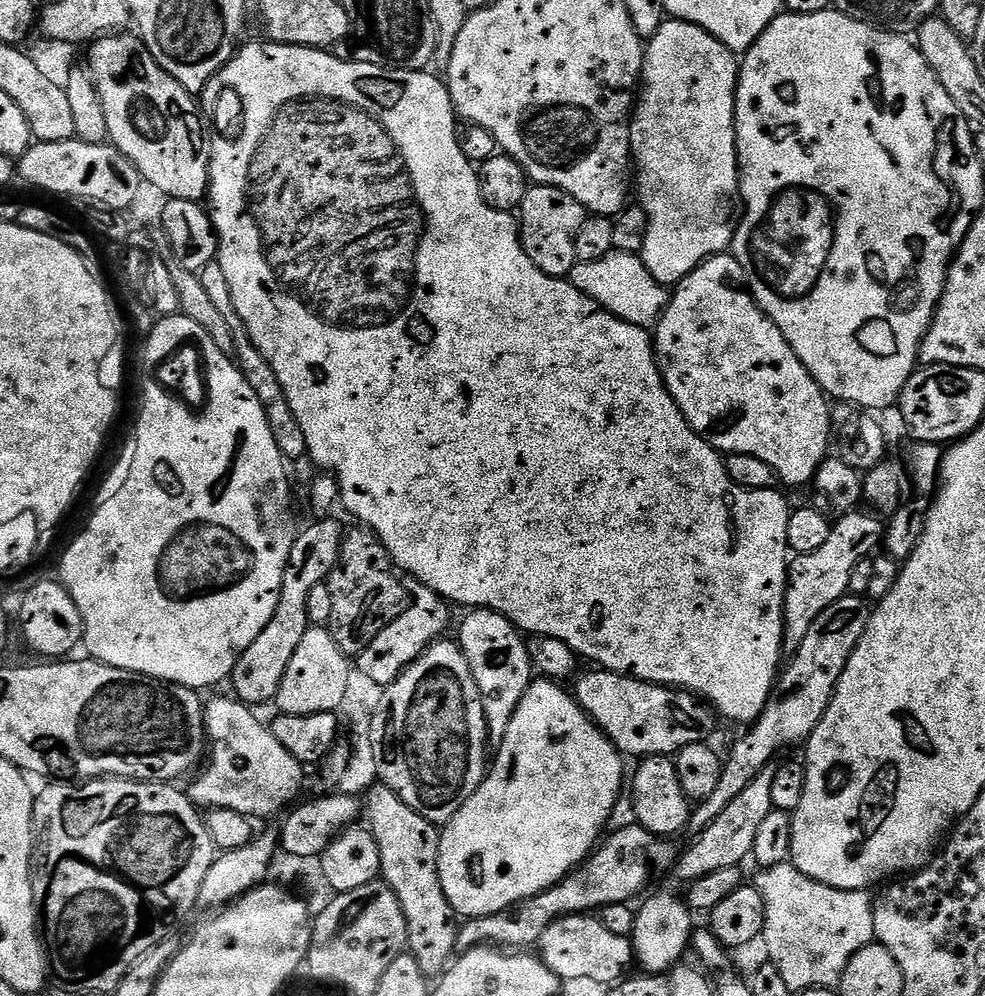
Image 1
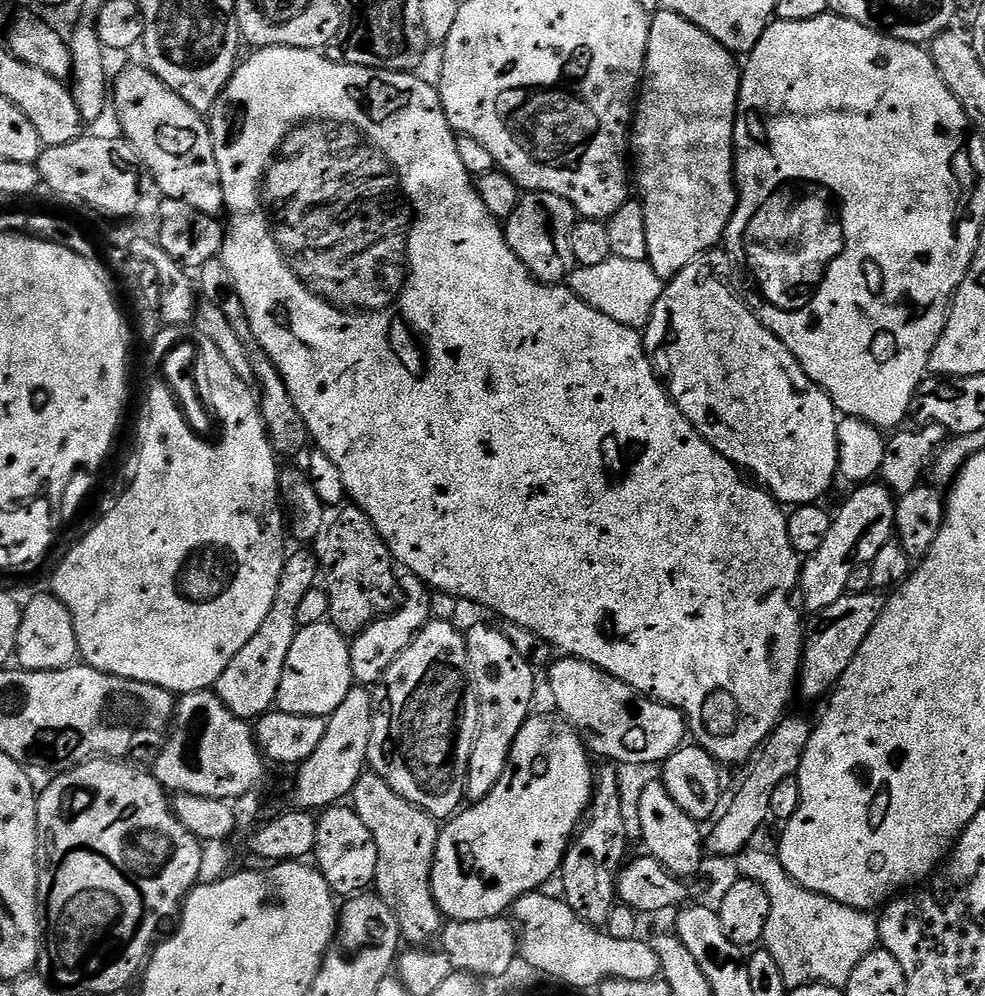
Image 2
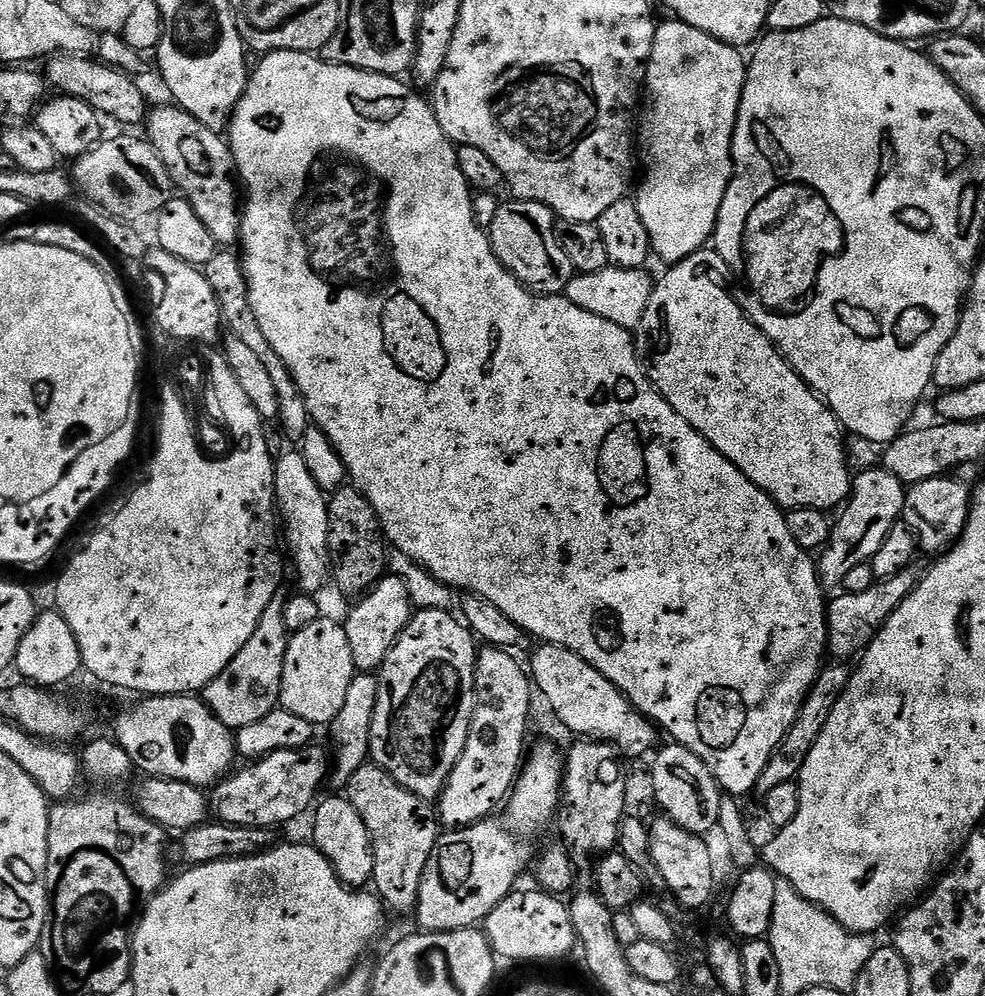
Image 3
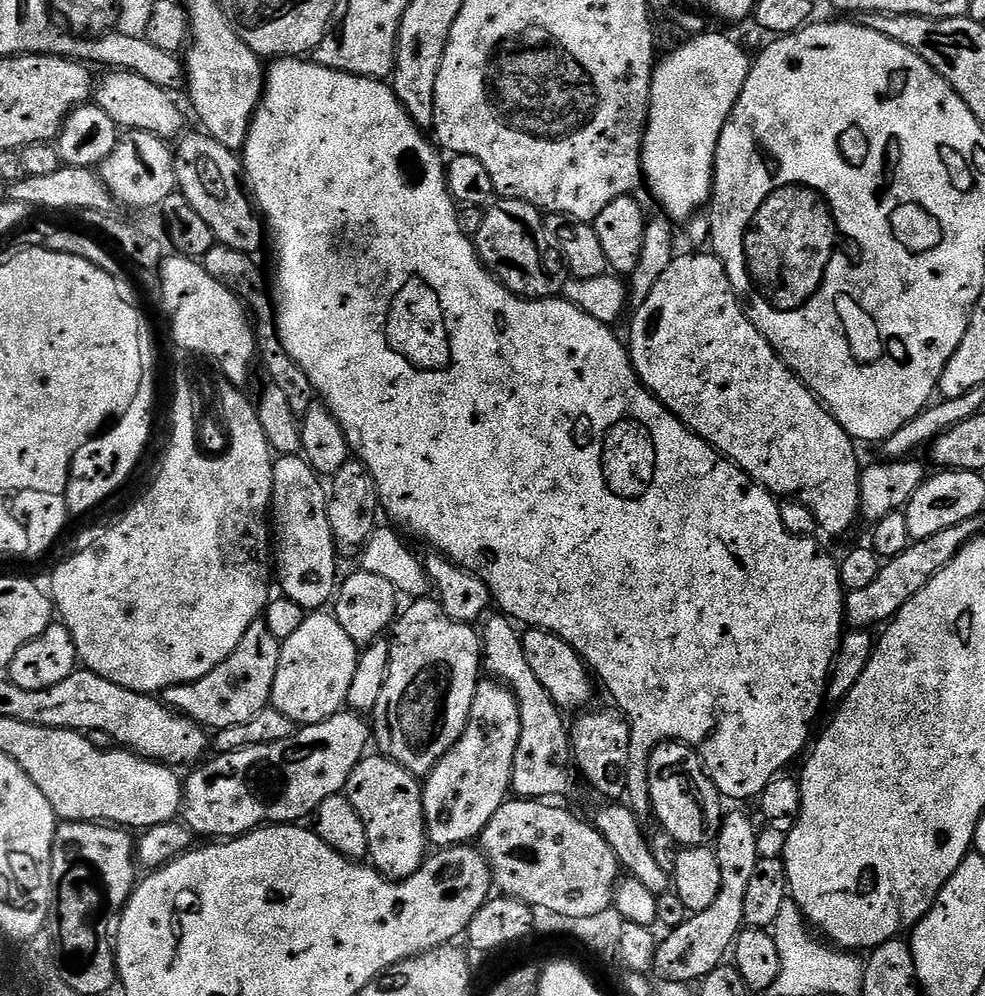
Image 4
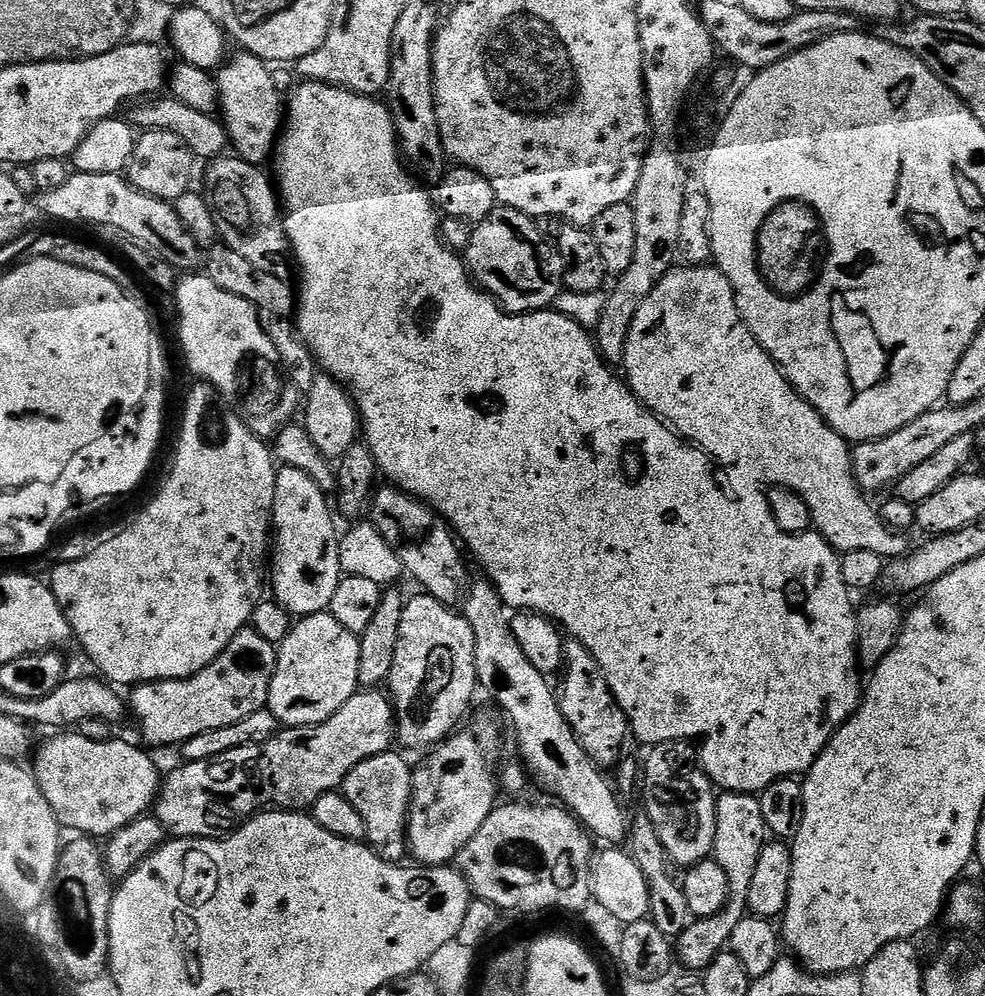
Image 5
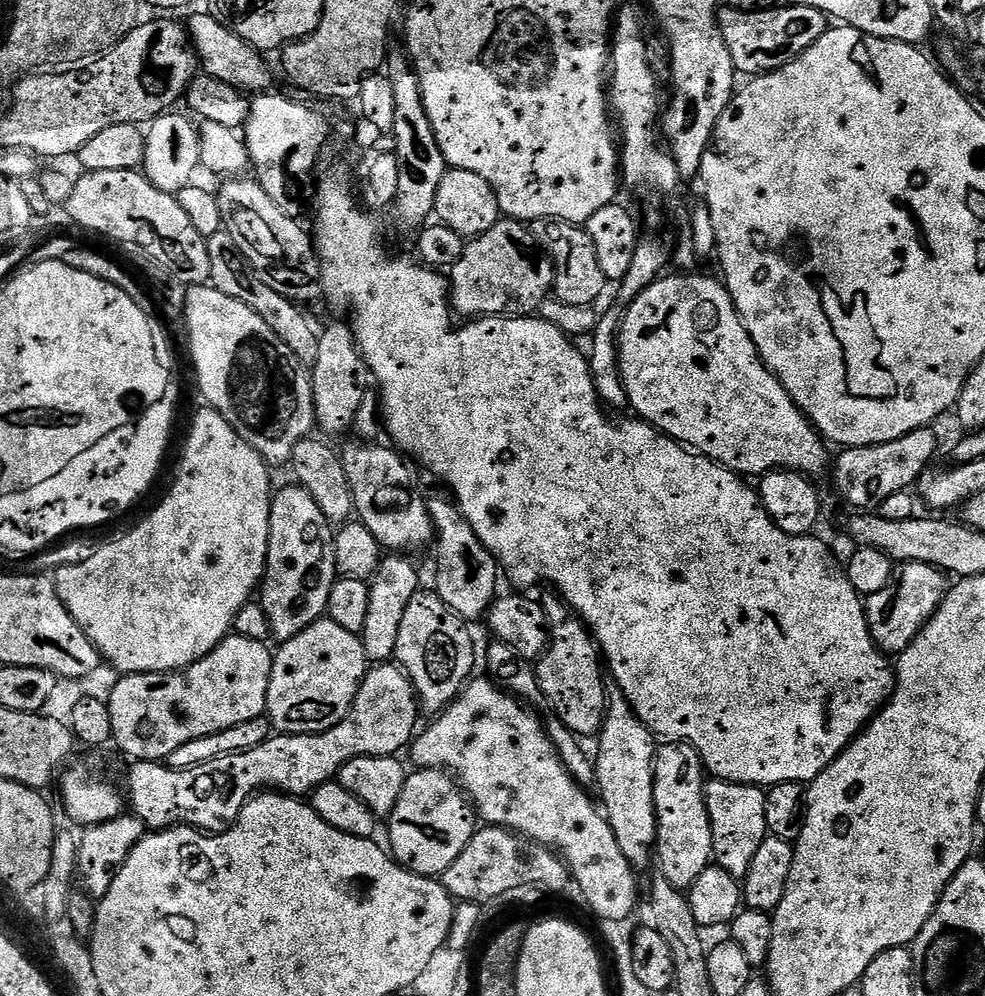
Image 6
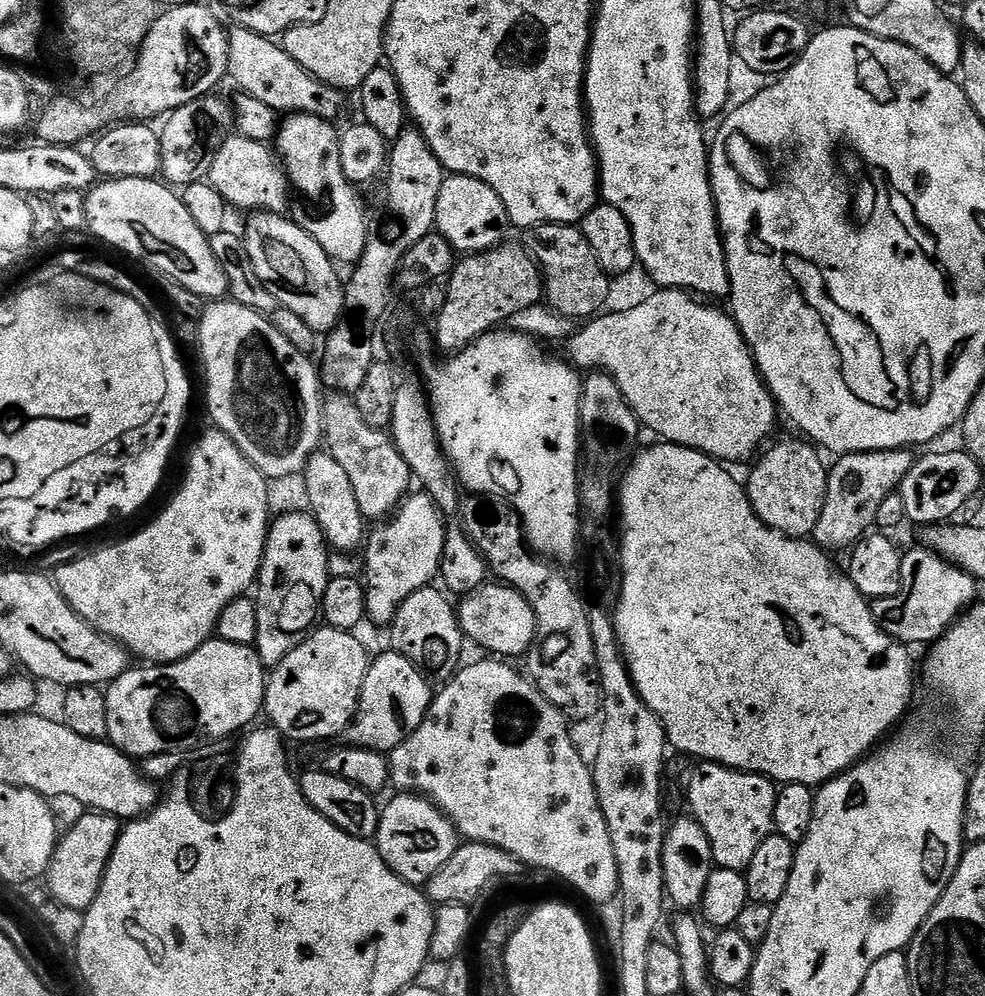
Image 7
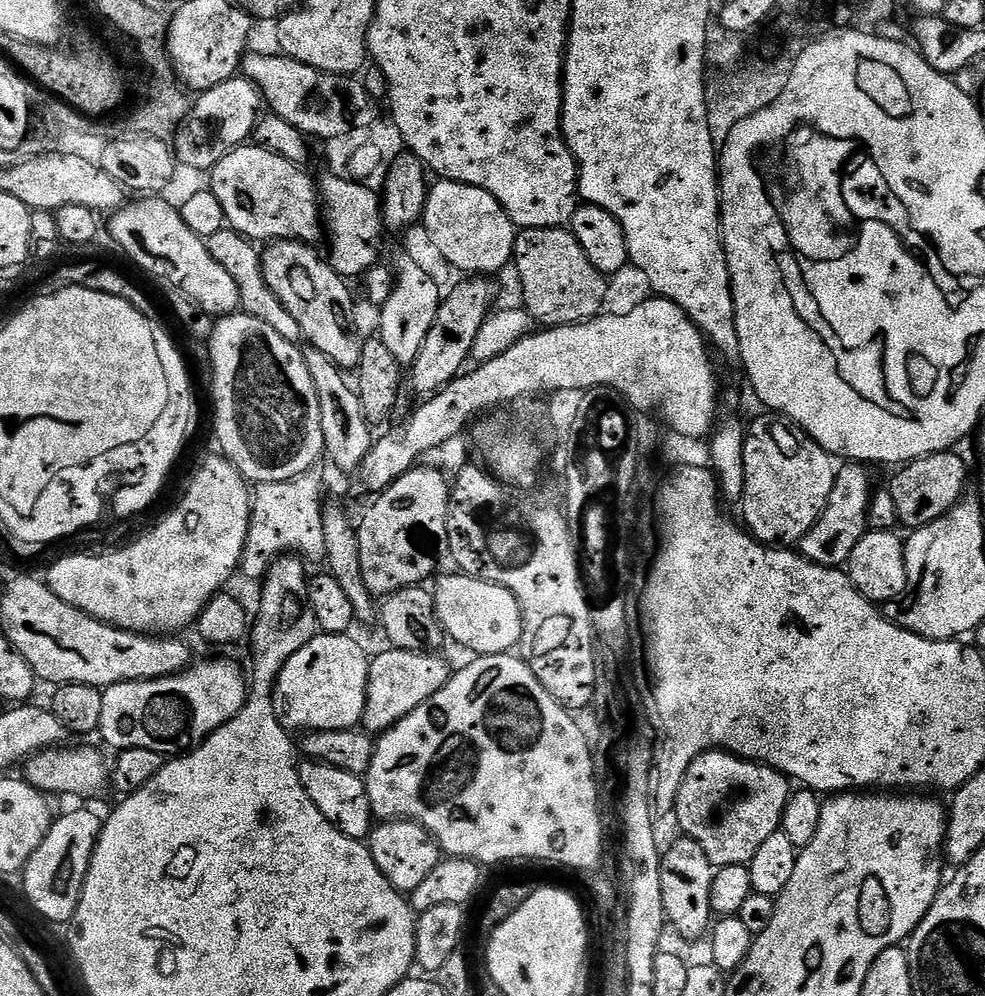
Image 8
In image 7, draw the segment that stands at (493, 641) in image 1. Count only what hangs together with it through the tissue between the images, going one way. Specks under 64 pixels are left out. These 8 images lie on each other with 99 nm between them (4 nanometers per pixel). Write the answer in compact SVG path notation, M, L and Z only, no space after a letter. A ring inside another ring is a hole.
M396 794L388 805L383 805L374 843L386 866L390 866L398 878L424 886L434 873L450 862L462 840L451 820L427 796Z

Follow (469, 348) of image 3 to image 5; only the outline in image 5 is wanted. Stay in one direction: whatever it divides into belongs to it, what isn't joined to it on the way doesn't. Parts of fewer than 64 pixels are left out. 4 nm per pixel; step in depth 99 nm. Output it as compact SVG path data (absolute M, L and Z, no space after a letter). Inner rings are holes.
M304 80L296 88L296 93L286 100L286 127L278 141L278 147L274 152L274 165L276 164L275 183L278 185L278 196L282 201L282 215L284 217L284 229L288 235L288 242L292 246L295 263L300 263L300 288L298 284L298 327L300 336L304 339L304 345L312 351L316 357L316 363L327 375L332 376L339 384L343 384L352 394L352 403L356 411L360 413L362 421L362 440L371 450L376 460L377 469L382 473L385 481L391 482L403 492L409 492L417 500L423 500L437 516L443 516L448 522L448 527L458 537L459 543L466 549L467 555L480 563L487 579L498 590L505 605L509 609L521 612L536 612L548 620L555 622L573 640L582 642L590 654L594 654L594 662L602 666L606 682L618 702L618 706L626 714L628 726L633 737L637 736L647 746L655 746L677 738L693 738L700 736L704 743L702 748L702 760L709 773L720 772L725 780L729 792L751 792L759 794L766 786L770 786L776 780L785 778L803 777L814 766L814 762L822 754L822 750L830 742L830 738L838 729L856 713L856 709L862 703L862 675L858 667L856 654L856 617L857 609L852 609L853 593L846 586L842 578L842 566L840 556L835 548L831 548L827 542L820 537L819 532L809 530L795 536L786 534L774 522L774 514L770 514L768 497L763 491L756 490L753 496L744 496L741 500L731 500L724 493L722 485L716 481L717 469L713 461L699 448L685 442L669 425L665 424L659 416L648 411L644 403L637 398L631 388L619 375L615 376L613 369L600 357L600 351L596 349L595 339L590 335L589 329L578 326L570 318L566 318L561 312L545 310L543 312L525 312L523 314L509 314L497 304L496 299L488 295L483 288L477 286L472 277L468 275L468 265L464 263L459 255L456 256L440 241L440 220L438 209L434 203L434 196L428 192L415 175L406 167L401 155L400 146L396 139L396 127L392 116L388 112L388 105L383 99L376 96L364 96L361 92L351 92L345 88L336 88L332 84L323 84L317 80Z

